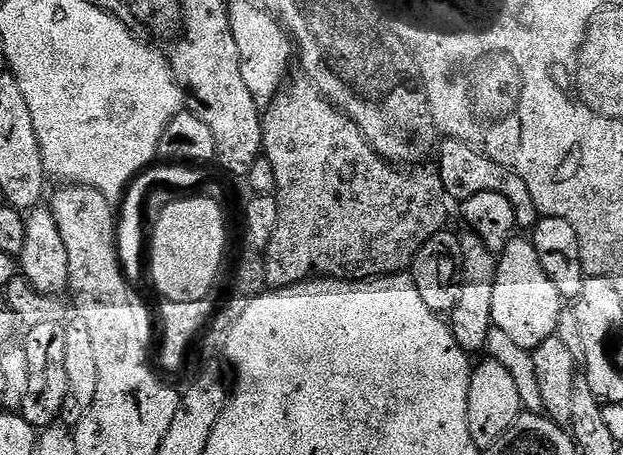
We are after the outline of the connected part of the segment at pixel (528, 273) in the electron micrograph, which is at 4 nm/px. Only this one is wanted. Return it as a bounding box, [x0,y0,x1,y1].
[492,238,564,353]

